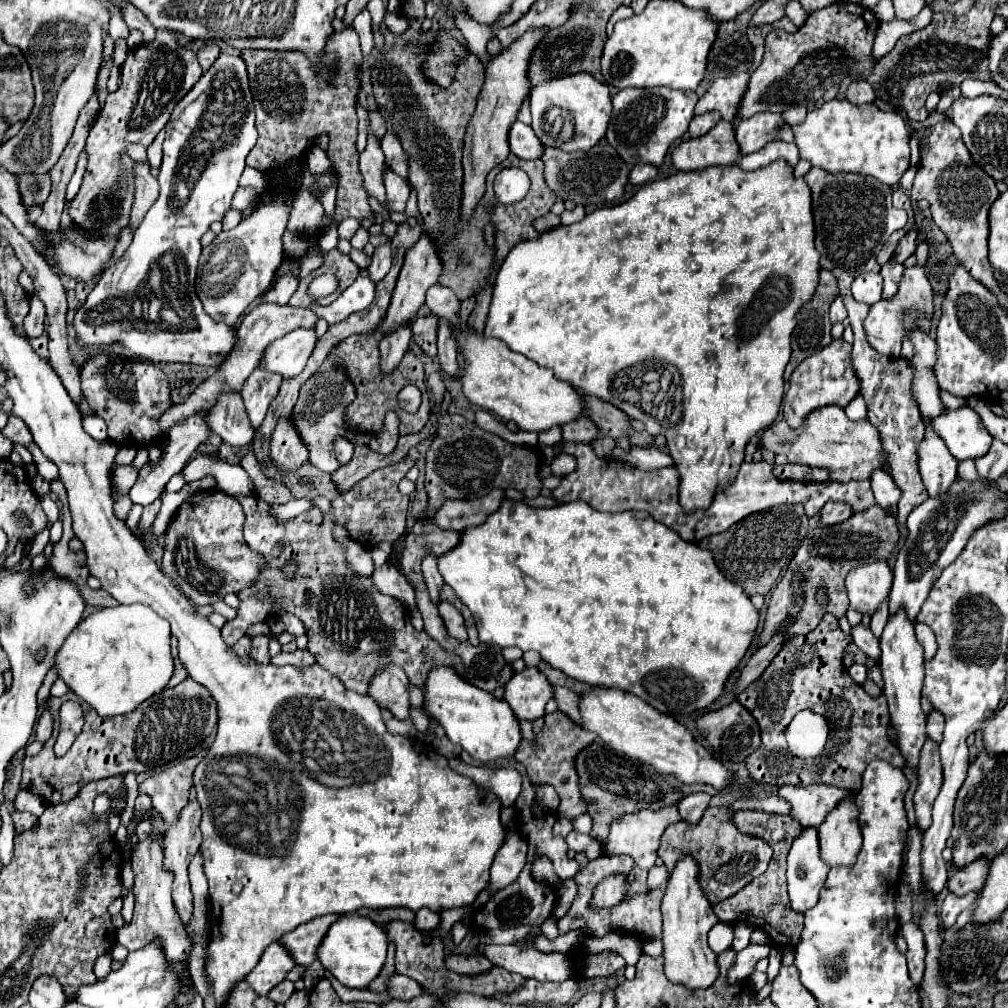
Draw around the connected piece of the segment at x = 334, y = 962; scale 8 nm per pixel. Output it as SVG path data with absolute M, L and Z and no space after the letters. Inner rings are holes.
M356 914L340 916L326 932L318 948L318 960L344 986L356 988L356 990L368 990L370 982L380 974L386 962L386 946L388 946L386 934L370 918L356 916Z

